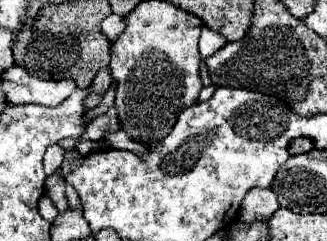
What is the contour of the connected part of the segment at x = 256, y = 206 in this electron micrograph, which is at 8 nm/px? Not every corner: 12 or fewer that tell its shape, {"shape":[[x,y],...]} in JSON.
{"shape":[[252,188],[242,222],[268,222],[280,206],[272,190]]}

